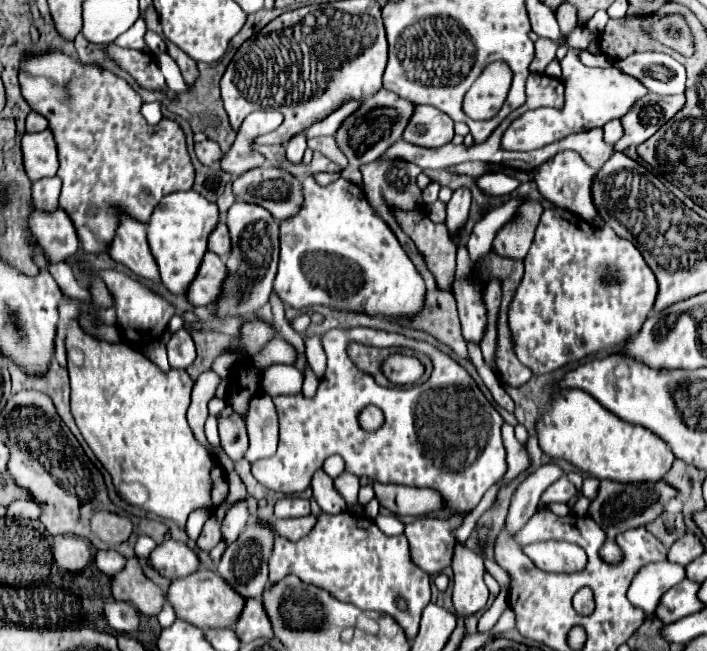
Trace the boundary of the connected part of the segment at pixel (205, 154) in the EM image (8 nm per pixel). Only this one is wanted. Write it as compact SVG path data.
M204 140L204 142L196 142L196 156L204 166L214 166L222 160L222 150L214 140Z

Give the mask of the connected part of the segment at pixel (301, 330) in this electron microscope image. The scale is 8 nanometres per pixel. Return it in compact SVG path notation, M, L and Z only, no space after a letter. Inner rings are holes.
M300 314L300 316L296 316L294 320L292 320L292 324L290 324L302 338L306 338L306 330L308 330L308 326L310 326L310 316L306 316L306 314Z

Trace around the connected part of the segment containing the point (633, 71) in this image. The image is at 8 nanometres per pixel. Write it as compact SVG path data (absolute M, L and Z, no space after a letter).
M640 52L614 62L622 72L638 78L654 94L684 94L686 70L668 54Z

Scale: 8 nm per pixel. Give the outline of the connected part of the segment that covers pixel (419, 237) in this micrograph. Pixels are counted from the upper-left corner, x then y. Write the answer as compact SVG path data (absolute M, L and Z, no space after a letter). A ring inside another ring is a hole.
M396 210L402 230L414 240L420 254L424 254L430 272L442 290L451 291L456 269L457 246L452 242L446 224L432 222L424 212ZM444 262L444 266L442 266Z

